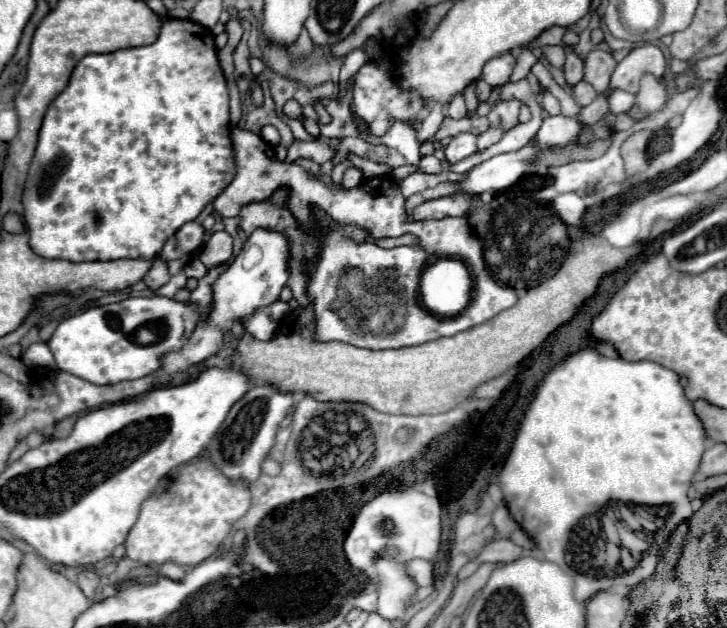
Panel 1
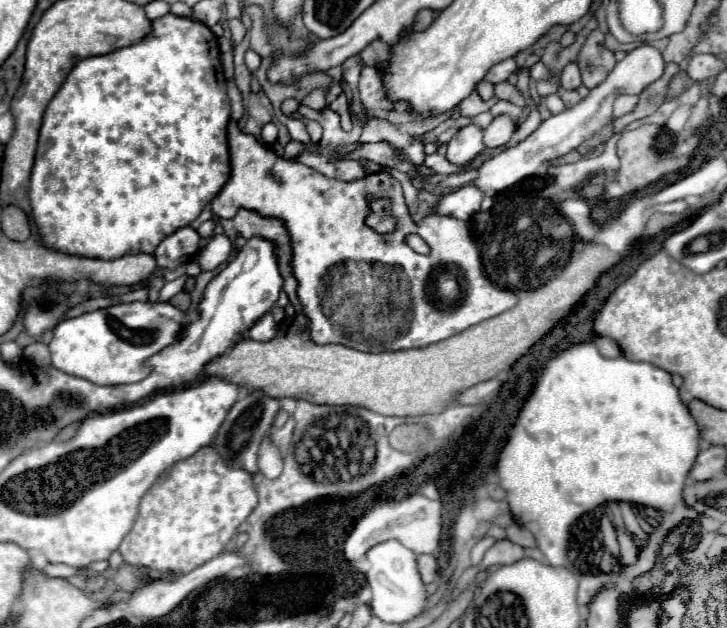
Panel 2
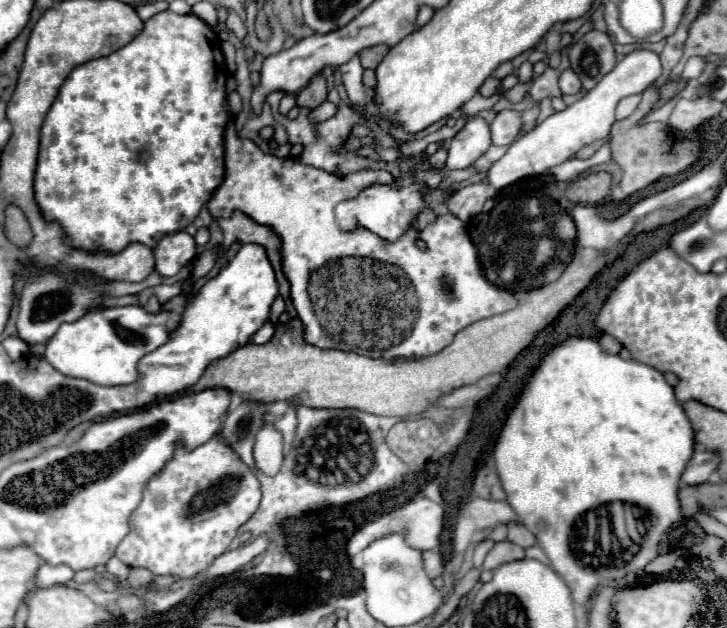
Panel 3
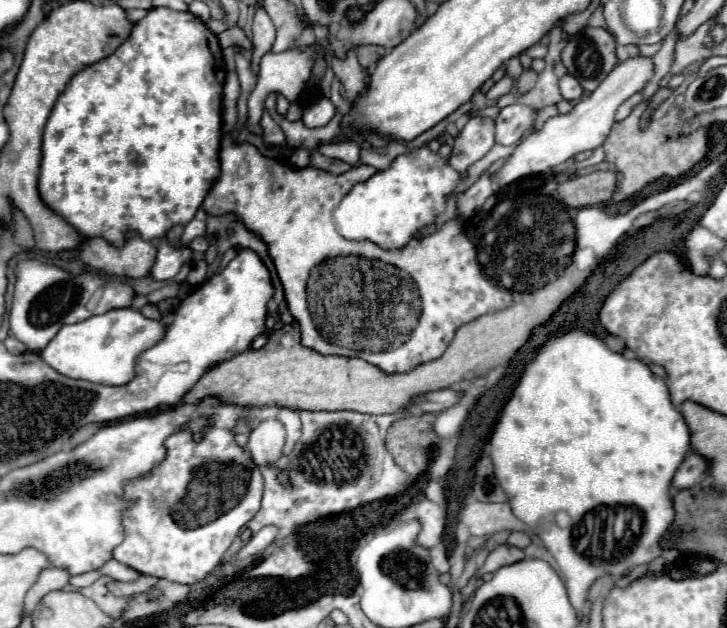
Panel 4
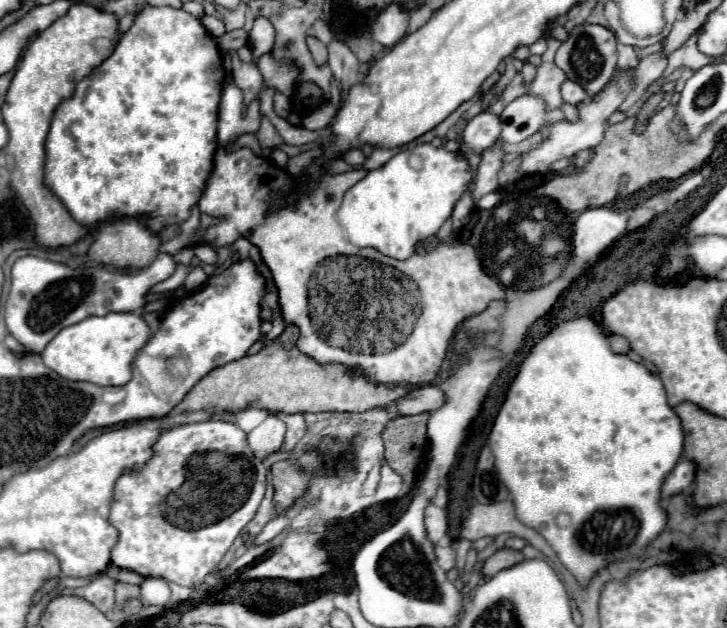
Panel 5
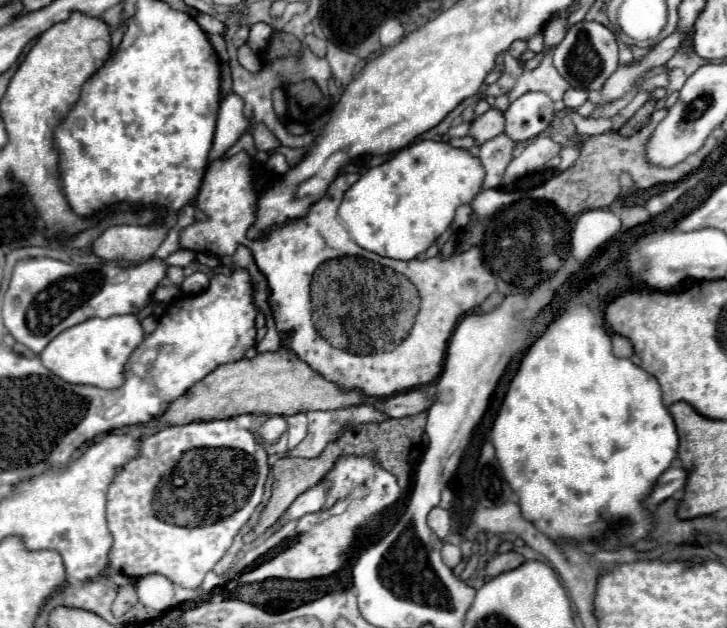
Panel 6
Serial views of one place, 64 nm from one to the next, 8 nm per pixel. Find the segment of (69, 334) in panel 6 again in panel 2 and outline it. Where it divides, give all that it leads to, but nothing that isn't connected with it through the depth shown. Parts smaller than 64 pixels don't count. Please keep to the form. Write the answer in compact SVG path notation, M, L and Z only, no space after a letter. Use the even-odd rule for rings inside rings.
M130 302L86 312L56 326L54 338L48 344L52 366L100 386L140 382L150 372L150 368L142 366L144 360L176 342L184 326L186 314L168 302Z

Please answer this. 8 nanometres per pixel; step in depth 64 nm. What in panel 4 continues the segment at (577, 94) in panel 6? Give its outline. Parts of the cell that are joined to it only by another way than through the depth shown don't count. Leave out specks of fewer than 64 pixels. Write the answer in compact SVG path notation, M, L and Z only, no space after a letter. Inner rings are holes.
M566 74L566 76L560 80L560 92L562 92L562 98L564 98L564 100L578 100L578 98L584 96L582 86L580 86L578 80L572 78L570 74Z

